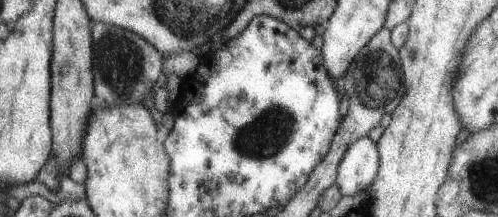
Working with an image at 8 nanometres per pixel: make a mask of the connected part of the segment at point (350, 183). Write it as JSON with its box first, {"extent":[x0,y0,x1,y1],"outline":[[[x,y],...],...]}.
{"extent":[336,136,379,196],"outline":[[[368,136],[351,142],[339,162],[336,184],[345,196],[359,194],[375,180],[379,170],[377,145]]]}

